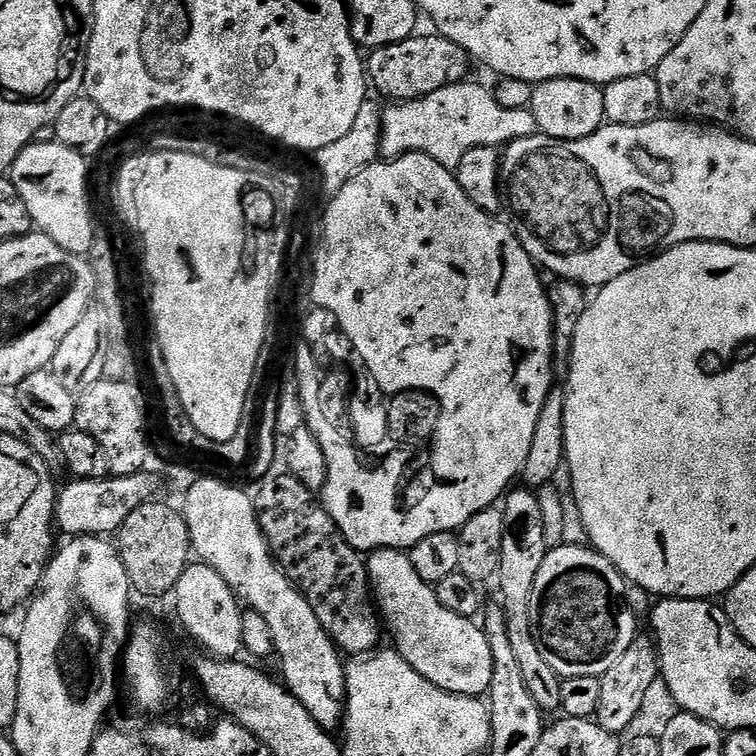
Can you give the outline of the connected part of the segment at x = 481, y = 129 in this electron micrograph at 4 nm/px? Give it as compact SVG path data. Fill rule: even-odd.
M472 83L451 84L417 100L389 103L380 118L380 156L384 160L395 160L407 152L421 152L455 170L470 150L507 146L523 136L537 135L531 107L511 108L496 100L490 89Z

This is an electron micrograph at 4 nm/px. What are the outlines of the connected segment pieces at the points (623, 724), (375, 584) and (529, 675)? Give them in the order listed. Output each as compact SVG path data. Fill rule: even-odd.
M637 635L635 642L614 662L614 666L603 676L600 682L600 708L594 717L608 732L624 734L628 727L640 716L652 687L658 684L660 674L660 654L656 651L656 641L651 635Z
M380 548L369 553L367 562L373 597L387 633L389 630L396 642L395 651L432 685L456 696L483 697L492 685L494 674L494 658L490 654L490 642L483 627L476 620L467 620L454 614L454 610L446 610L446 606L438 602L435 587L419 577L409 553L401 549Z
M520 486L507 493L502 507L506 534L502 538L502 562L498 573L501 596L499 599L508 618L510 644L514 646L514 654L522 666L526 688L530 690L530 694L534 694L534 702L538 702L540 711L545 714L559 713L562 702L562 677L552 669L550 662L546 662L546 658L542 658L542 650L538 650L534 626L530 622L530 598L534 598L534 581L538 578L538 570L542 570L542 562L549 549L546 542L546 522L542 522L540 497L535 491Z

